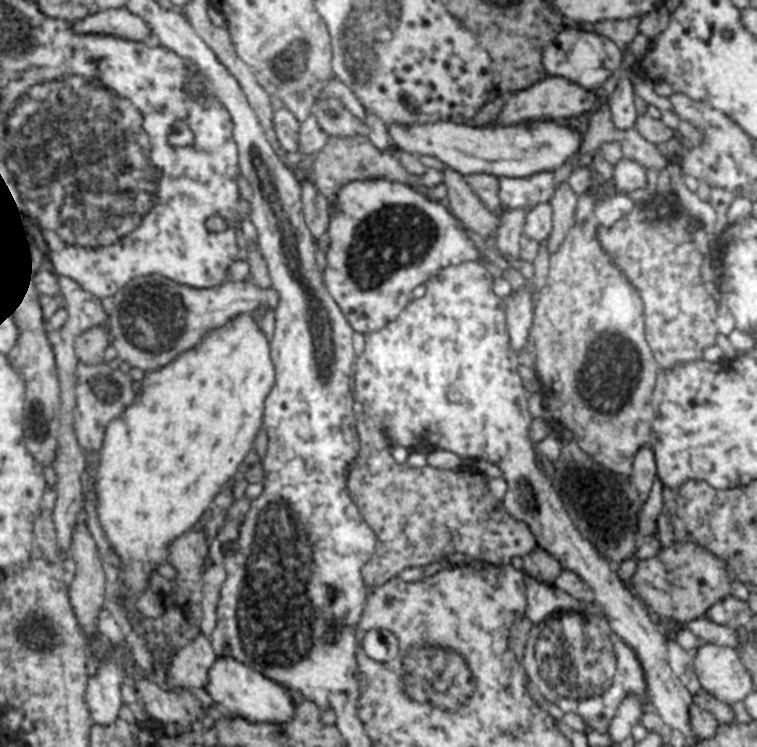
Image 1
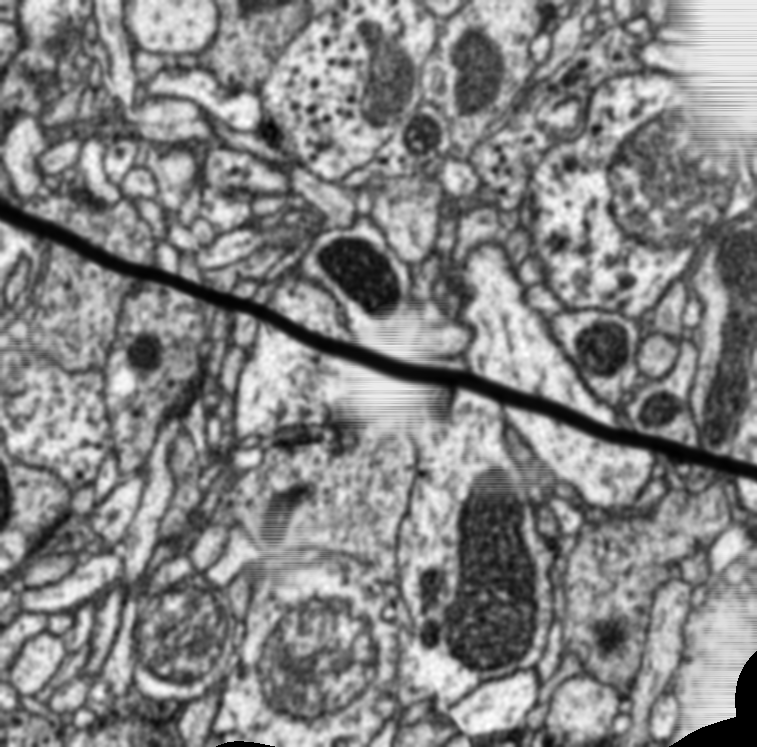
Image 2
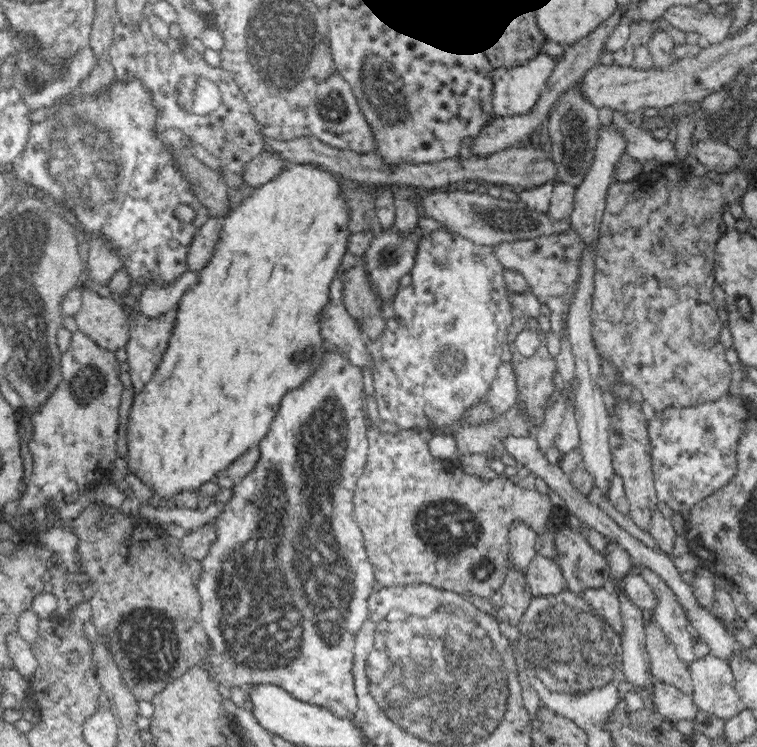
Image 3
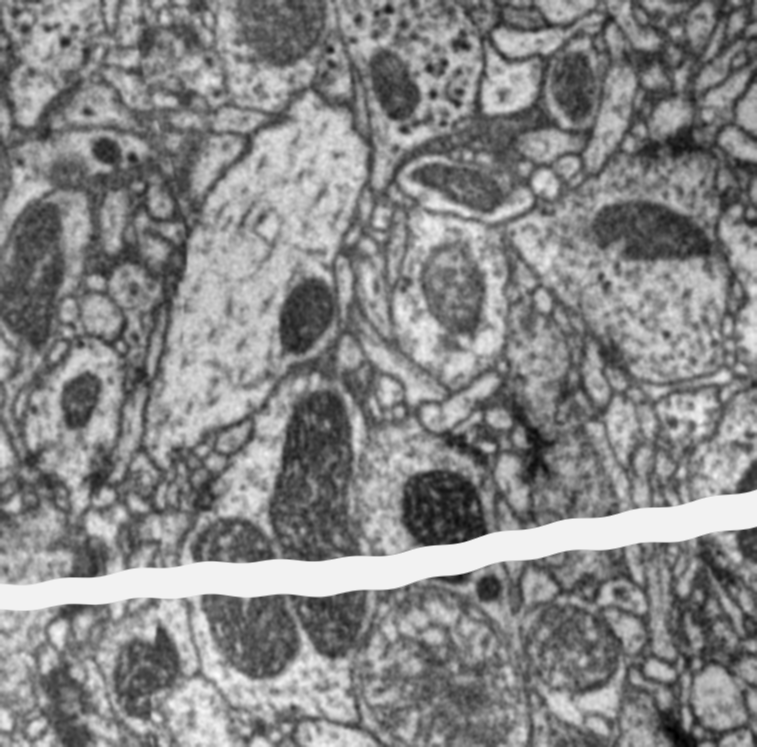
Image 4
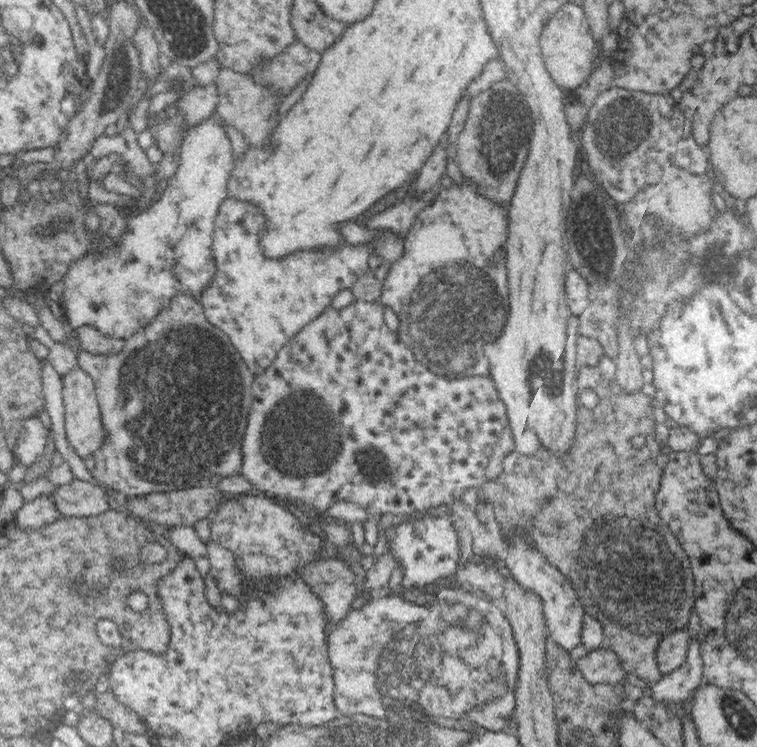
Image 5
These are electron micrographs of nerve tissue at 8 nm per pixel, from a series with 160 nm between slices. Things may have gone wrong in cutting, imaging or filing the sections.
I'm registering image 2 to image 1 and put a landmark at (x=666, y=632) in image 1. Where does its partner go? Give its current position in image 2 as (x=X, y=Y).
(x=89, y=613)

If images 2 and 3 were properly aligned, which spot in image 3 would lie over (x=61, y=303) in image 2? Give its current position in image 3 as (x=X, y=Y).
(x=696, y=328)

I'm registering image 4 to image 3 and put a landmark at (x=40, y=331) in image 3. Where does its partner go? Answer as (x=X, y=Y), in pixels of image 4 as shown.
(x=39, y=334)

